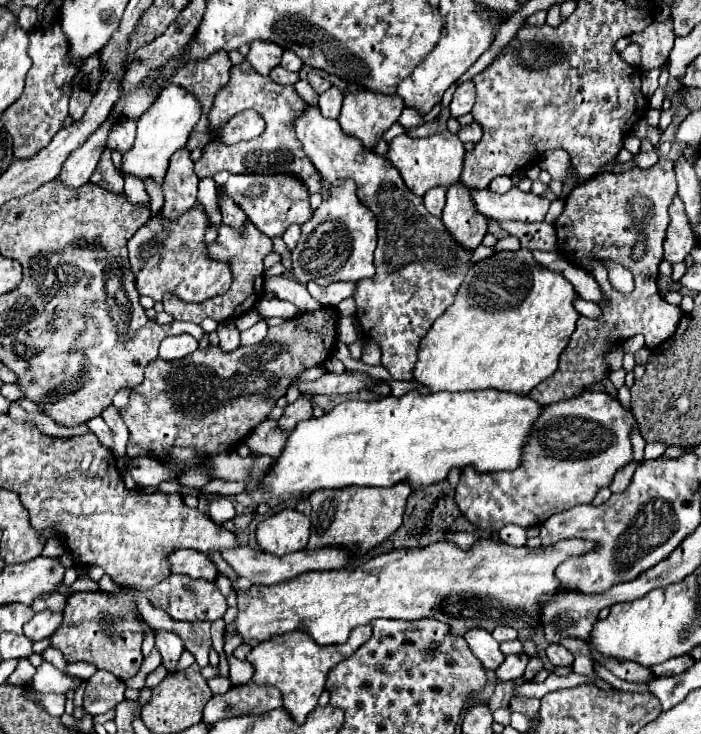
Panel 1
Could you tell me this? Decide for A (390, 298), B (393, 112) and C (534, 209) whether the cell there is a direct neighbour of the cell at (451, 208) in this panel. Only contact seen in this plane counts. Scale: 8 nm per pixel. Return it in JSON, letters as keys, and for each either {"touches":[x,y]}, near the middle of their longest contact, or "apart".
{"A":{"touches":[453,237]},"B":"apart","C":{"touches":[475,208]}}

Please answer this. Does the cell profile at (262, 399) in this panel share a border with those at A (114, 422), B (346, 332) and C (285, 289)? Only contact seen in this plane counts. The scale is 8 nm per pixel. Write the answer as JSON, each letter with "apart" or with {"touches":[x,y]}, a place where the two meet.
{"A":{"touches":[127,429]},"B":{"touches":[336,328]},"C":{"touches":[310,311]}}

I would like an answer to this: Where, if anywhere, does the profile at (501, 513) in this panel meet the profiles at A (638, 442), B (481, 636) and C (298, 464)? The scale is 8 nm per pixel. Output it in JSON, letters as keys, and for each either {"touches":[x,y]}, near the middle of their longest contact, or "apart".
{"A":{"touches":[631,443]},"B":"apart","C":{"touches":[522,453]}}

